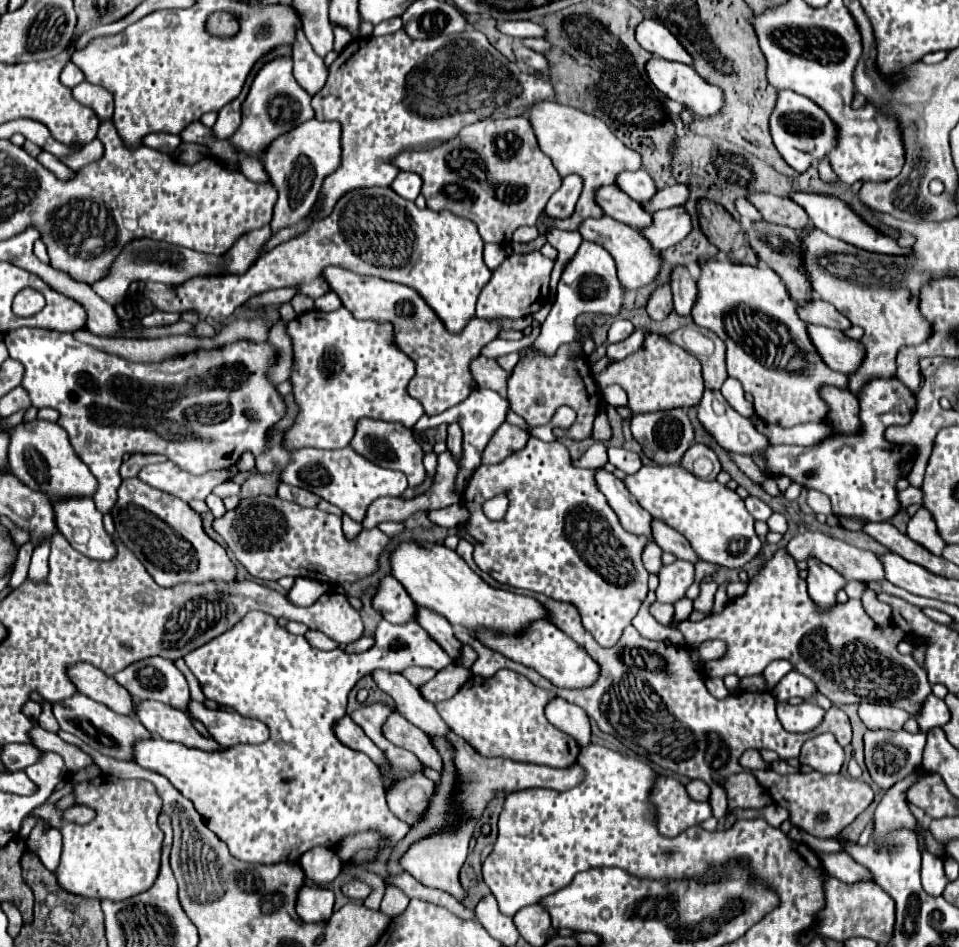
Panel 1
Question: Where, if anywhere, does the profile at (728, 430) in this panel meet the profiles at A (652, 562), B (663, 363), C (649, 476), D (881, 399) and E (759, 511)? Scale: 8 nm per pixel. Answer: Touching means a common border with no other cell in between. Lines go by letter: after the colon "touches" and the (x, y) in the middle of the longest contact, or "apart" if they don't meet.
A: apart
B: touches (701, 397)
C: apart
D: touches (763, 454)
E: apart

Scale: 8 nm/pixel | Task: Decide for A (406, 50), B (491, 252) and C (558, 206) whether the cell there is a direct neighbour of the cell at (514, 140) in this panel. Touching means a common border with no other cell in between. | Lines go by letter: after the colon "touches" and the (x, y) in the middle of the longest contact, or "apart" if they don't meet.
A: touches (452, 138)
B: touches (495, 243)
C: touches (553, 193)

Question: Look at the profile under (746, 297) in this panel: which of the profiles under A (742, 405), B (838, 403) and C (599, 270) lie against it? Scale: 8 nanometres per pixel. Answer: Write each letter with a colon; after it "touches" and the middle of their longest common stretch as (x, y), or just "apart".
A: touches (739, 382)
B: touches (824, 398)
C: apart

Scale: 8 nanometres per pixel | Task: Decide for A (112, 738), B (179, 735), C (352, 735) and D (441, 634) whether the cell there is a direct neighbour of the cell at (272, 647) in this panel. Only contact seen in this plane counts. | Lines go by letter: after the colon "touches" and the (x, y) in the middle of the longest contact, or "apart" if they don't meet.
A: touches (136, 743)
B: touches (187, 745)
C: touches (352, 748)
D: touches (435, 641)

